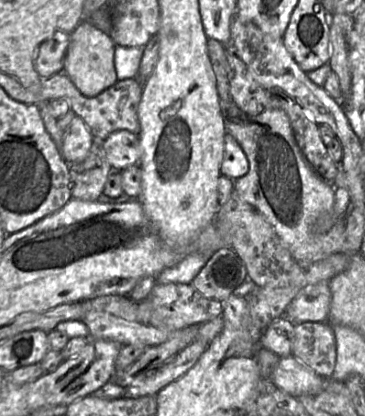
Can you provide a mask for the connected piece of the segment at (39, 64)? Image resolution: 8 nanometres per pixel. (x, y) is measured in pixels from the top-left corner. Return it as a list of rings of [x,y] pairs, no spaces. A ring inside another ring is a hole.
[[[56,32],[50,39],[42,42],[36,50],[34,64],[41,78],[63,72],[64,59],[71,33]]]

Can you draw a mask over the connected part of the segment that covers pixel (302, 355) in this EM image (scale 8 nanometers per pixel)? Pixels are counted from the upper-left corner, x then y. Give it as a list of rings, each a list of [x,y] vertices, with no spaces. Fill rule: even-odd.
[[[303,322],[294,325],[292,355],[323,378],[330,378],[336,365],[336,339],[328,322]]]

